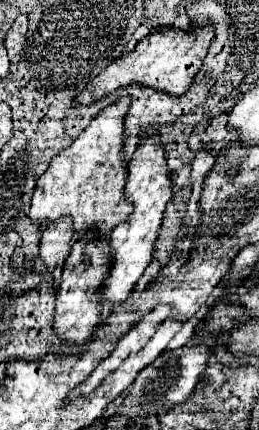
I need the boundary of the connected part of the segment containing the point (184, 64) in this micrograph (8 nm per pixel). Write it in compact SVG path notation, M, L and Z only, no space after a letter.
M206 24L206 28L196 28L190 32L178 30L178 28L168 28L166 32L154 32L148 34L142 42L138 42L136 50L132 50L130 54L122 56L122 60L108 64L78 96L78 100L74 100L74 106L90 106L94 102L98 102L100 98L112 94L118 88L126 88L126 86L146 86L152 90L160 90L166 92L170 96L182 96L194 76L198 74L200 66L202 66L202 58L208 52L210 40L214 36L214 30Z

